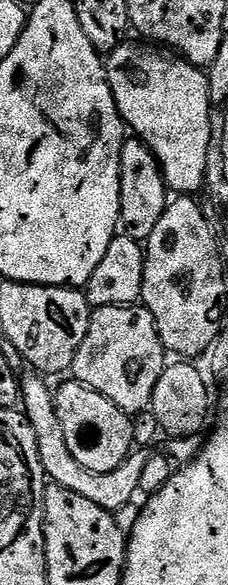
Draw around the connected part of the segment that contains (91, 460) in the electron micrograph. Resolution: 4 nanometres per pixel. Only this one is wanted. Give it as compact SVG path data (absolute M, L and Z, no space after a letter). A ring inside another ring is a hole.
M69 381L54 391L58 421L62 421L62 433L66 433L66 445L74 453L78 465L86 465L94 473L110 473L127 461L134 451L132 419L118 405L114 405L102 393L90 389L85 383Z

